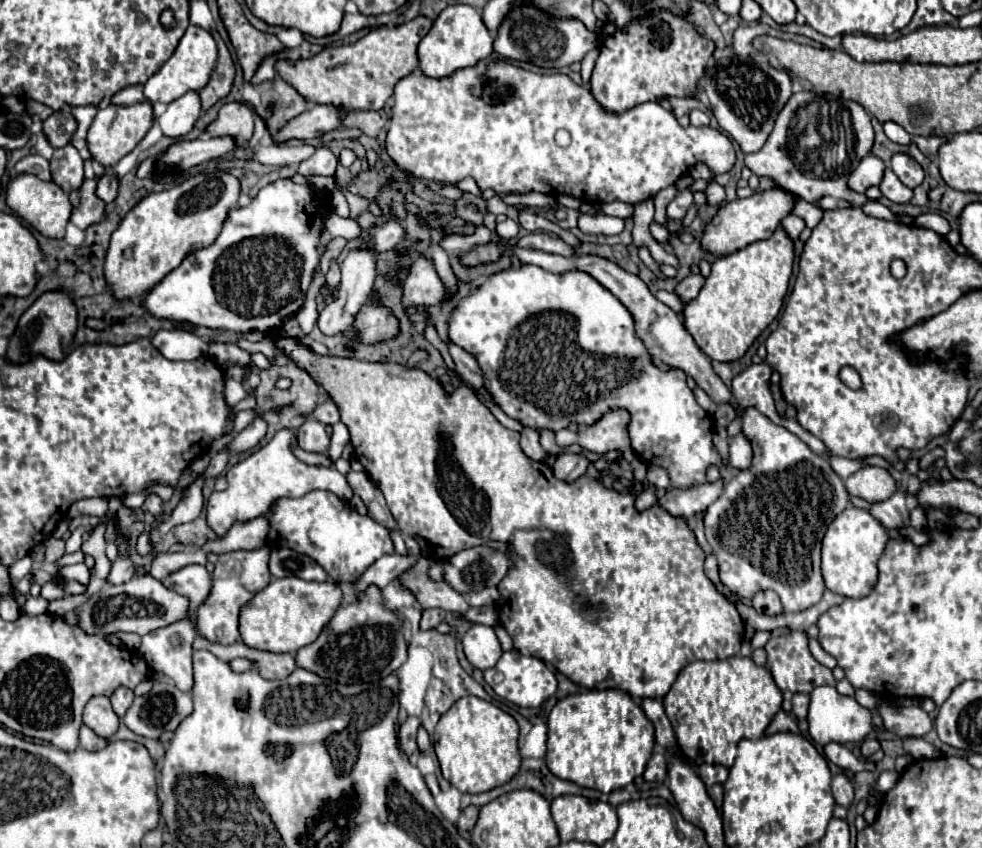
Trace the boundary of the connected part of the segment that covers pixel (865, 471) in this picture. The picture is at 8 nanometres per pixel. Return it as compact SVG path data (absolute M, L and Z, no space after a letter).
M865 466L845 480L845 488L851 496L859 496L867 502L881 502L893 496L899 486L887 468Z

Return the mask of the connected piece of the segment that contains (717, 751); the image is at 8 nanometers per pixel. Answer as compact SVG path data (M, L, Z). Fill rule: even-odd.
M731 656L713 662L697 660L687 664L663 698L665 714L669 716L675 728L675 736L681 752L687 758L695 760L695 764L723 764L727 768L733 766L739 740L761 738L773 716L781 710L781 702L783 696L781 690L775 686L771 672L765 666L757 666L751 658L743 658L743 656Z

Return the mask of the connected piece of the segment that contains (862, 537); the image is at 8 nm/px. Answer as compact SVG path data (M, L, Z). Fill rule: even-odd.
M847 508L843 510L827 528L821 548L823 560L823 580L825 586L847 598L863 598L877 584L877 562L885 550L889 536L879 520L875 520L867 510Z

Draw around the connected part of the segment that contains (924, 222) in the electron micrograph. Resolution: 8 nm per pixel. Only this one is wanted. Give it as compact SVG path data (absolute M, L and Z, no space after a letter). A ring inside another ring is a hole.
M927 212L927 214L917 216L915 224L921 226L921 228L931 228L931 230L935 230L941 236L947 236L947 232L951 230L949 222L941 214L937 214L937 212Z

